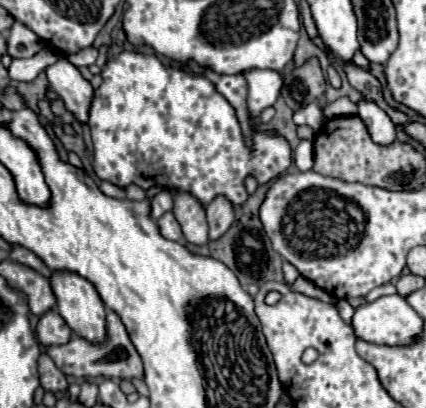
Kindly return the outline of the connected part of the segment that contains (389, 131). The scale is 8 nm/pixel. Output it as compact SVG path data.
M361 100L357 106L359 106L359 118L365 122L375 144L389 146L391 142L397 140L397 132L391 118L375 102Z

